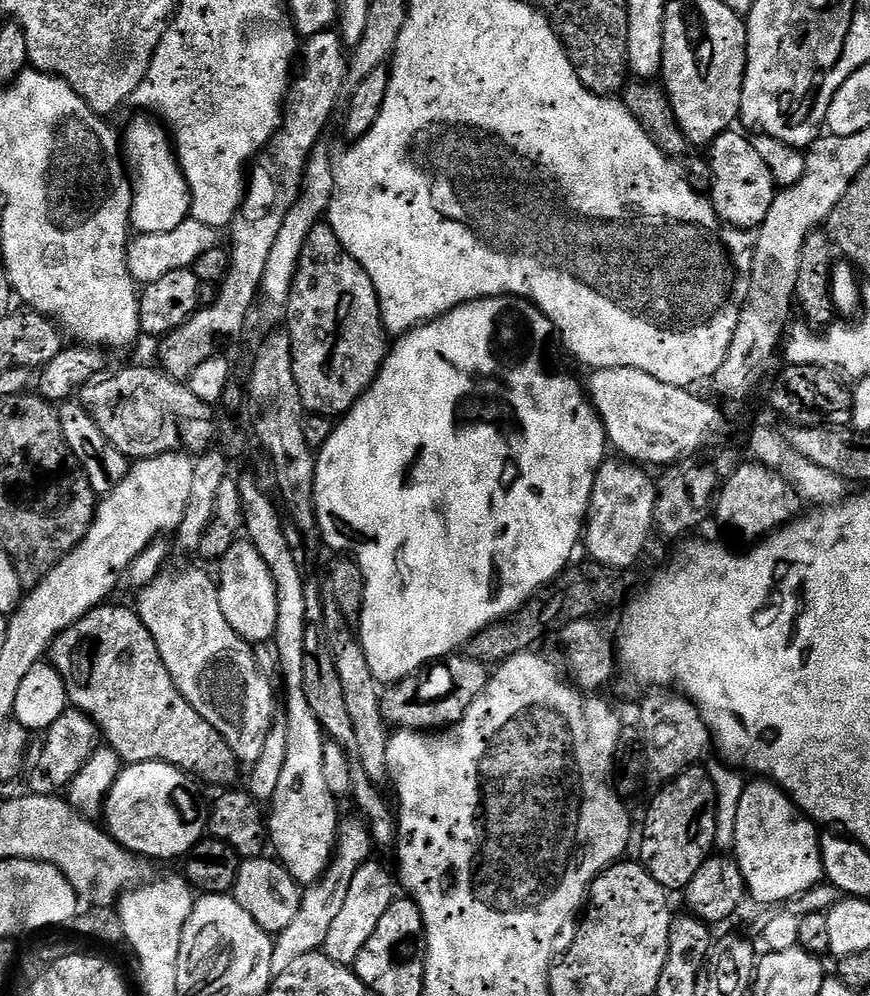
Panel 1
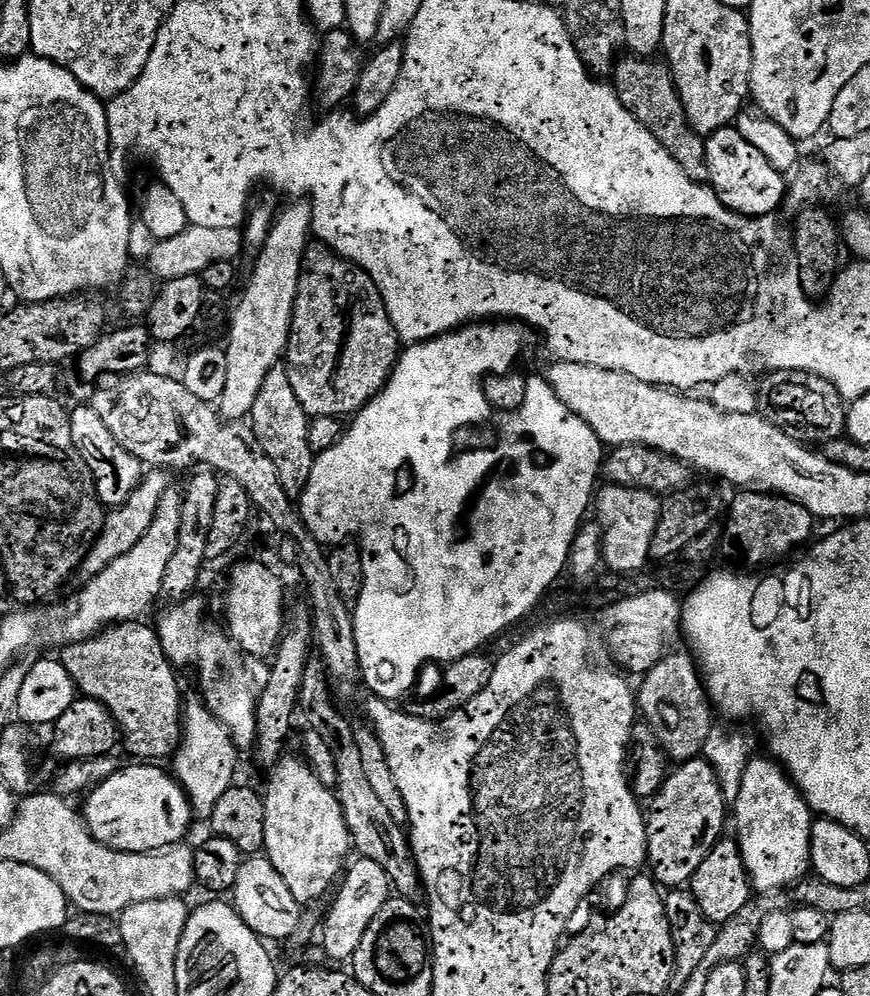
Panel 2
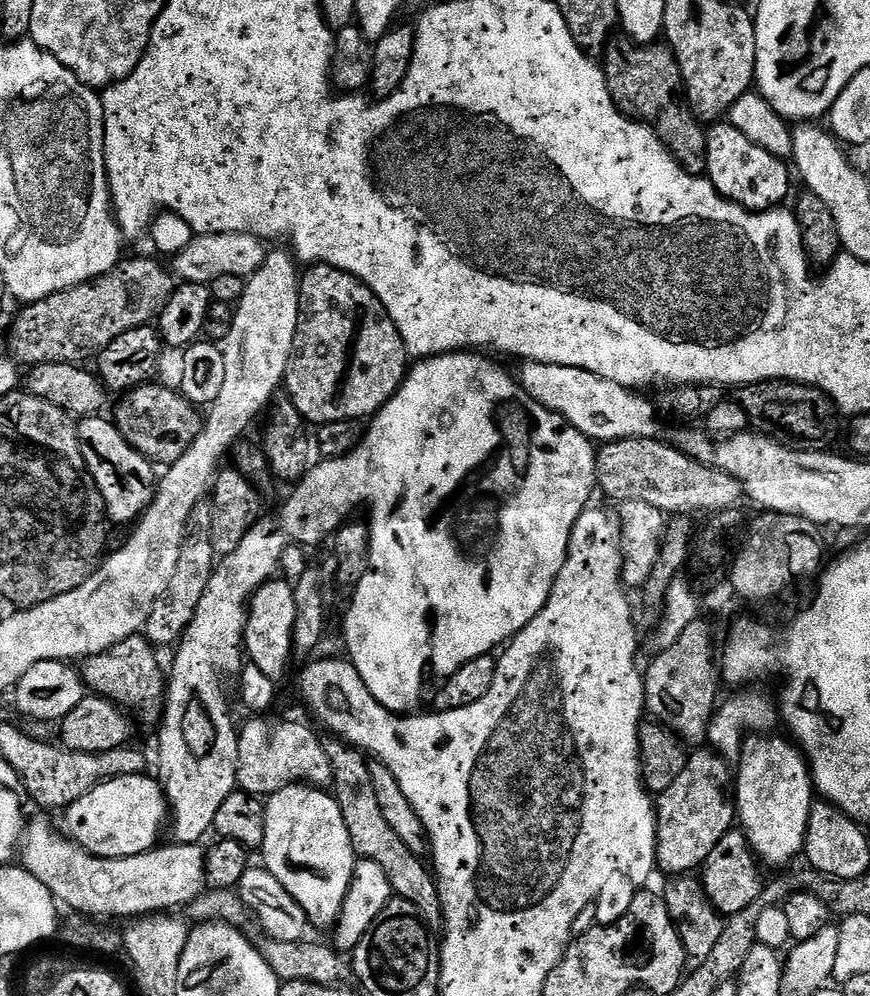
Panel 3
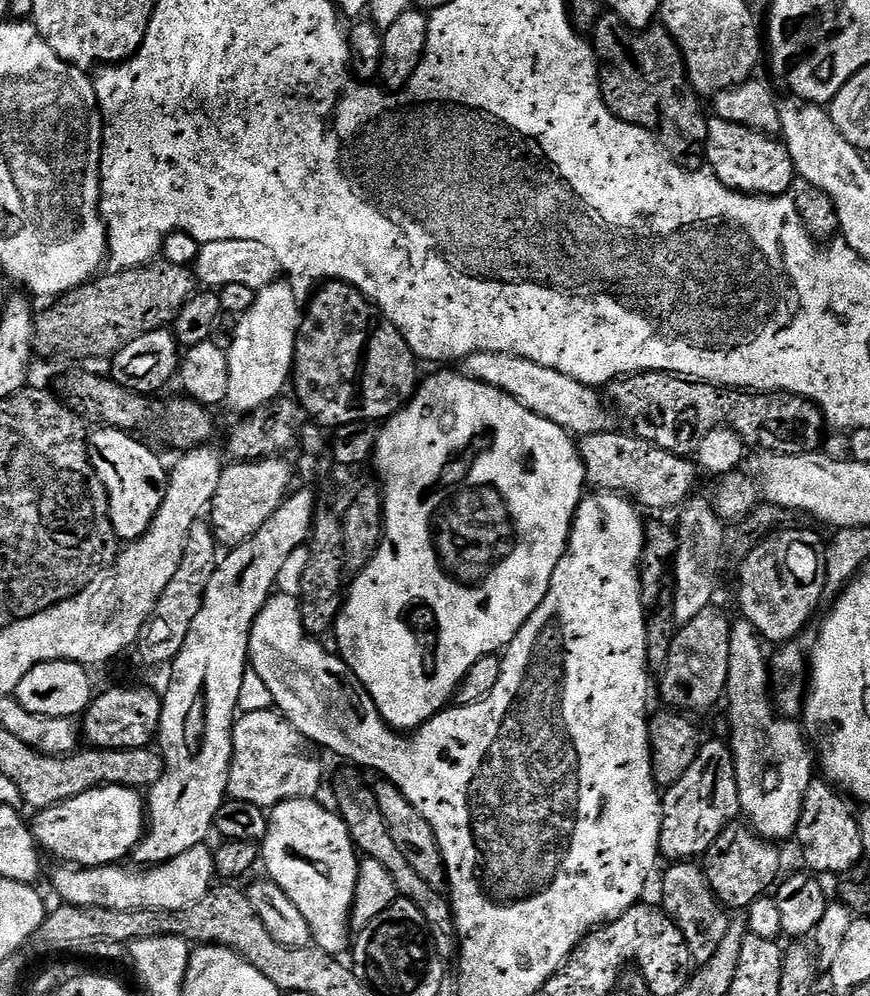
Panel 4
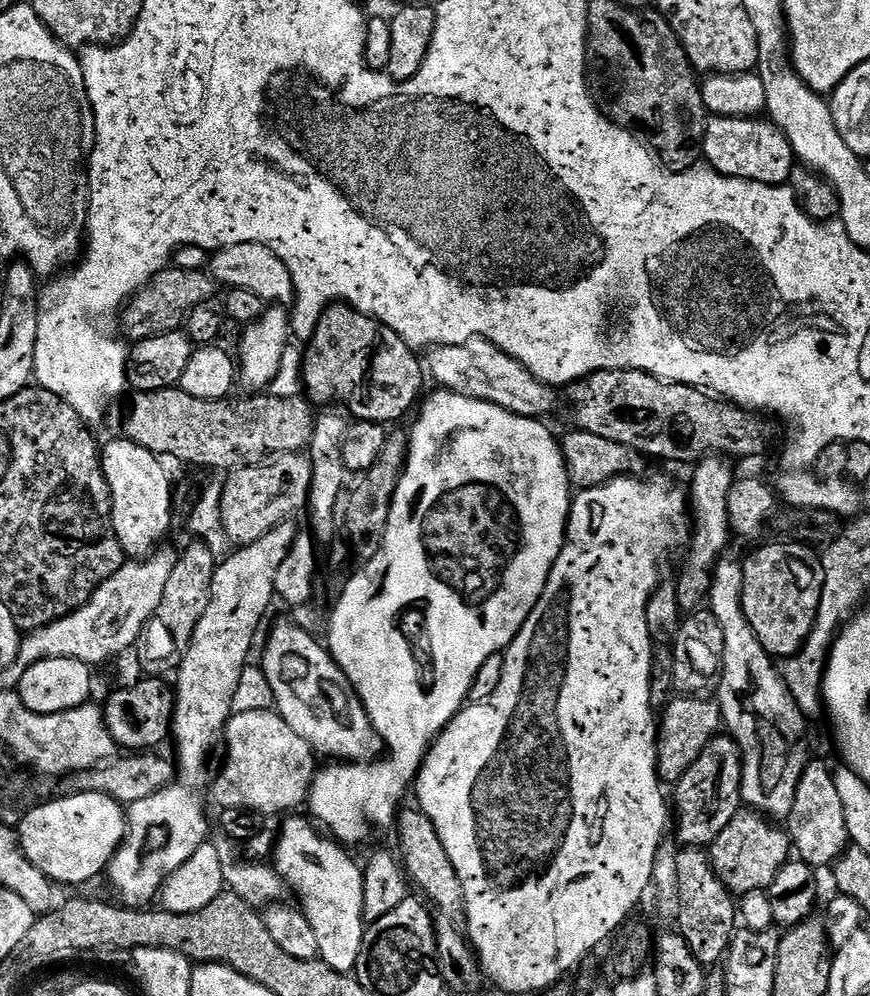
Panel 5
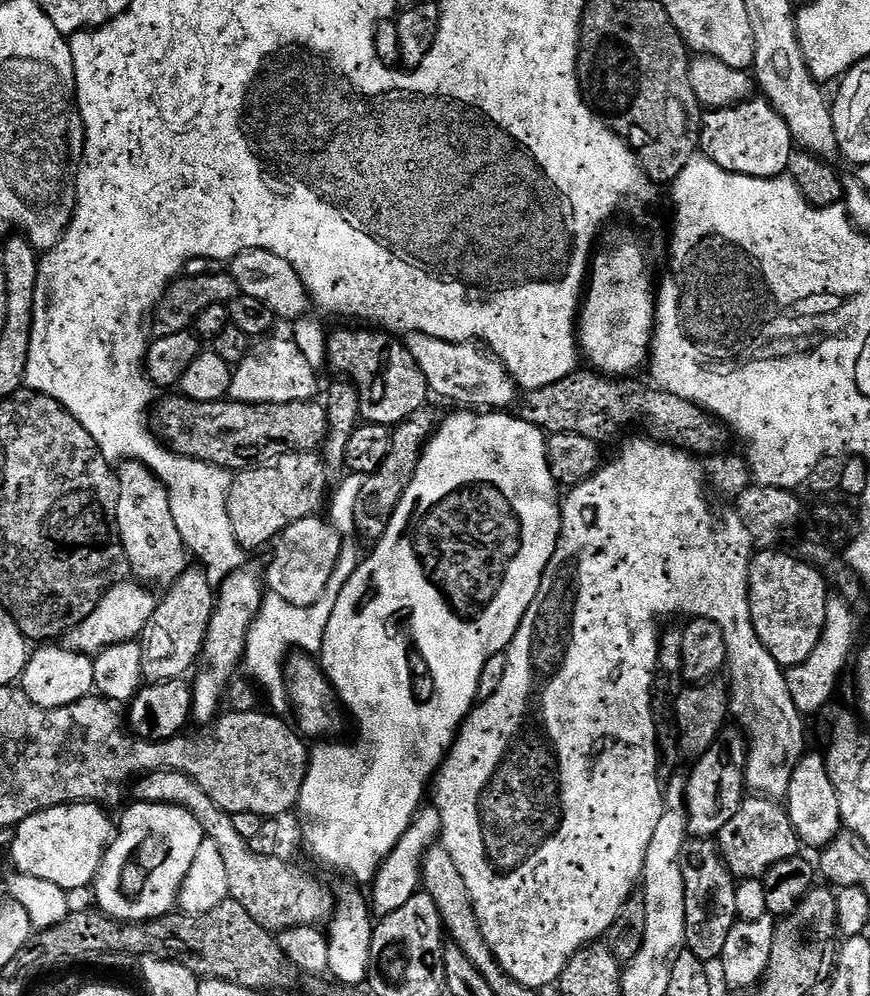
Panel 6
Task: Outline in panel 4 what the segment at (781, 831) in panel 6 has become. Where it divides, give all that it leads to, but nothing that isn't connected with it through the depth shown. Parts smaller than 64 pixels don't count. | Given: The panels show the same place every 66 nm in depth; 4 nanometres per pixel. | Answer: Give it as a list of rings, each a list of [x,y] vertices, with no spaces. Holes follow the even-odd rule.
[[[747,823],[727,824],[702,857],[702,867],[714,894],[729,910],[746,910],[781,879],[780,852],[775,843],[758,835]]]

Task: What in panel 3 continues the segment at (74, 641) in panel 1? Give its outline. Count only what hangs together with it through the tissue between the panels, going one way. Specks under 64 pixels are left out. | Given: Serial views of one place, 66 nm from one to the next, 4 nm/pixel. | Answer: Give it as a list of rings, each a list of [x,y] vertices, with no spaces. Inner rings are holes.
[[[131,636],[110,646],[110,650],[102,654],[87,657],[82,664],[82,679],[95,695],[105,696],[107,700],[133,713],[141,712],[148,720],[159,721],[166,699],[166,672],[160,669],[156,652],[157,649],[148,641],[147,636]]]

